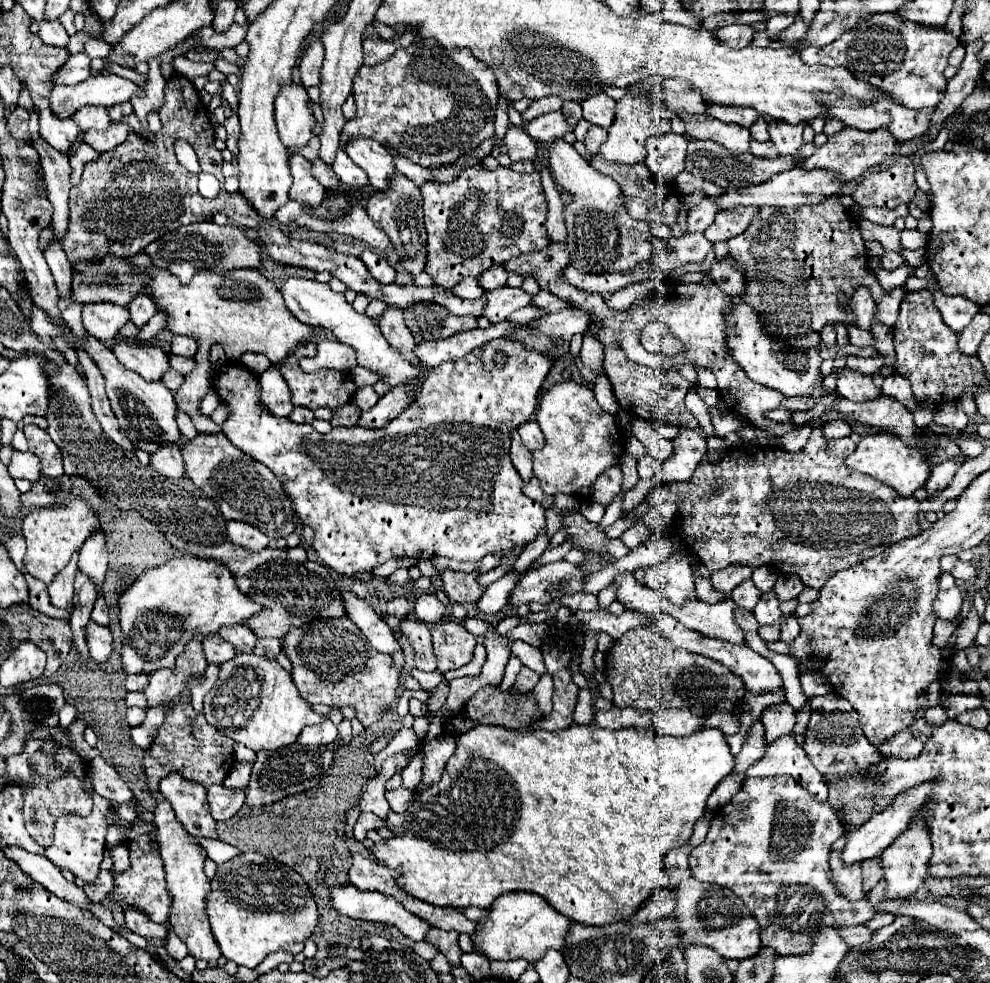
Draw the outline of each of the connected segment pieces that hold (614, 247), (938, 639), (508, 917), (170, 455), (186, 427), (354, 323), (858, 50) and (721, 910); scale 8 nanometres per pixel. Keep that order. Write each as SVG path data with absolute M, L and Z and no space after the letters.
M556 140L550 146L548 164L556 184L572 196L572 200L564 206L570 266L584 274L626 274L644 260L650 260L650 222L640 222L626 216L626 210L622 208L622 190L610 176L602 176L598 170L594 170L574 150L574 146L564 140Z
M936 620L936 624L934 624L934 644L938 646L938 648L942 648L942 646L946 646L948 644L948 638L950 638L950 634L956 630L956 626L958 624L954 624L952 620Z
M508 892L494 900L488 920L478 922L478 934L472 938L472 942L488 956L488 960L526 958L528 962L536 962L546 954L546 950L564 948L572 922L574 920L562 916L556 908L550 908L550 902L542 900L542 896L534 892Z
M170 444L160 448L154 456L150 456L150 466L160 472L162 476L170 478L170 480L184 480L186 476L186 468L182 464L182 454L178 450L178 446Z
M178 410L176 420L182 436L188 440L193 439L198 435L198 431L193 425L191 418L184 412Z
M288 276L280 282L280 294L284 298L286 308L304 324L314 324L314 326L322 326L328 328L340 342L352 346L358 354L358 364L360 366L368 366L374 372L382 372L380 378L384 378L390 388L408 382L412 378L416 378L420 374L420 368L412 366L410 362L406 362L402 358L402 354L394 352L390 348L390 344L386 342L386 338L382 336L380 328L366 316L366 314L358 314L344 298L344 294L334 292L328 284L318 282L318 280L306 280L306 278L298 278L298 276Z
M874 14L866 20L844 32L838 40L822 48L804 48L800 58L806 64L824 64L824 66L844 66L856 78L882 88L894 96L894 102L908 108L926 108L936 106L946 92L946 60L954 50L956 40L944 28L926 28L916 30L916 24L902 20L896 14Z
M688 878L680 882L676 888L676 908L672 916L678 916L678 928L682 928L682 946L702 944L714 948L722 958L744 960L760 950L760 934L758 922L748 914L744 902L734 896L728 888L706 884L696 878Z

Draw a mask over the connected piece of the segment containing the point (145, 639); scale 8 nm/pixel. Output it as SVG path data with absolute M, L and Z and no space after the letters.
M176 556L158 568L146 570L120 598L120 628L124 634L122 646L122 666L128 674L154 672L158 668L174 668L174 660L182 652L182 646L190 636L208 636L216 634L224 626L234 626L246 622L250 616L262 610L260 604L254 604L250 596L240 592L236 586L236 576L216 560L202 560L196 556Z

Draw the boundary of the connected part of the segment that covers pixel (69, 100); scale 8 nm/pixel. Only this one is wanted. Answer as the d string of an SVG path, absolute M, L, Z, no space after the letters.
M98 72L82 84L54 88L50 94L50 106L54 116L66 118L86 104L112 106L116 102L128 102L130 98L138 96L138 92L142 92L142 86L110 72Z

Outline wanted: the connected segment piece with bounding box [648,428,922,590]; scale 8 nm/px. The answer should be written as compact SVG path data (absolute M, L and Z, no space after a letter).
M812 428L808 444L798 452L756 444L730 446L720 462L710 464L708 458L702 460L688 482L654 488L648 502L660 506L676 496L686 496L676 512L678 519L682 519L677 533L686 540L688 548L700 556L708 570L716 572L728 564L766 564L776 566L788 576L798 576L804 586L820 590L836 572L922 532L918 518L920 502L914 496L902 498L890 486L870 480L870 476L862 476L860 472L850 472L844 466L848 450L854 448L856 444L850 438L824 442L820 428Z

